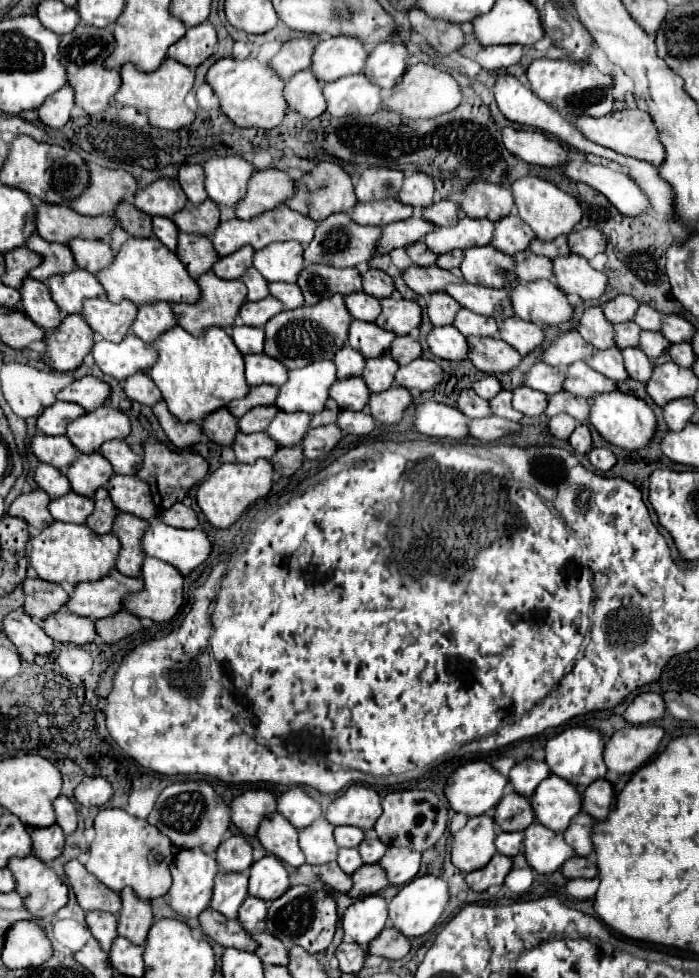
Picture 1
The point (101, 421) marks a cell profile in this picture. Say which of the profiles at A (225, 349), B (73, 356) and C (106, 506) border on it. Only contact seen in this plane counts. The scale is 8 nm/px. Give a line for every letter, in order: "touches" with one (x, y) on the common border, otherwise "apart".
A: apart
B: apart
C: apart

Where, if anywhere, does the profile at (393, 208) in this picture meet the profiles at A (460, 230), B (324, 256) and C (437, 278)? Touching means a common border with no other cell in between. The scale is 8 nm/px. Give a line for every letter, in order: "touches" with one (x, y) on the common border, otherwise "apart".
A: apart
B: touches (361, 223)
C: apart

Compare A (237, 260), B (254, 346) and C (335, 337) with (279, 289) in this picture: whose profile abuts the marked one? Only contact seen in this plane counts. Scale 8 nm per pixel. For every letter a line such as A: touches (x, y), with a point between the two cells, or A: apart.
A: apart
B: apart
C: touches (295, 307)

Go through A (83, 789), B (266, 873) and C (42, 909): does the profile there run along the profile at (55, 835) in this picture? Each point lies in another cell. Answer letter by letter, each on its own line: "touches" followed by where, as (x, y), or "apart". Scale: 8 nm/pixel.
A: apart
B: apart
C: touches (39, 859)

